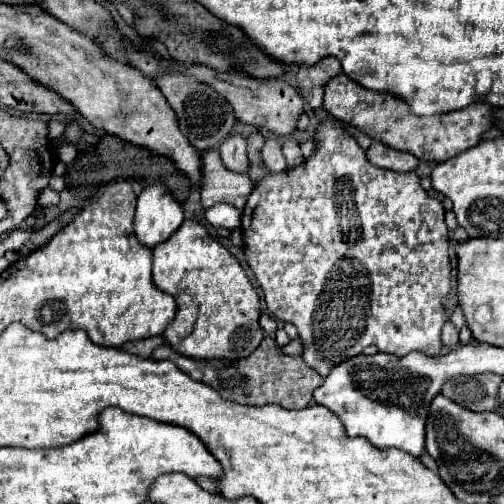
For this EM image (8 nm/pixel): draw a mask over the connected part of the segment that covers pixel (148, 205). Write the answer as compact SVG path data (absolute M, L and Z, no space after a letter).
M148 186L138 196L134 234L140 244L154 248L168 240L184 222L182 206L164 186Z

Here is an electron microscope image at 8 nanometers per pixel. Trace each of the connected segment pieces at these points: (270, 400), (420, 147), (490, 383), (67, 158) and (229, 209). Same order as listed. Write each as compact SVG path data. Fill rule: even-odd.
M266 336L262 340L262 344L244 360L238 362L230 362L230 360L192 360L186 358L178 352L174 352L168 344L160 346L154 354L154 360L172 360L182 372L186 372L190 378L206 382L208 386L212 386L222 398L230 400L230 402L238 402L238 404L250 404L250 406L264 406L264 404L278 404L282 408L288 410L298 410L298 408L306 408L308 402L312 400L312 392L322 384L320 374L316 374L316 370L312 370L310 366L306 366L306 362L302 358L292 358L286 356L278 350L278 344L274 338Z
M344 72L328 82L324 94L324 110L340 122L364 130L364 134L368 134L370 138L376 138L396 150L408 150L416 158L430 162L442 162L460 154L466 148L472 148L480 142L480 136L492 126L488 104L470 104L468 108L436 116L416 116L408 110L406 102L398 100L392 94L372 92L348 78Z
M498 374L456 376L442 384L442 396L474 412L498 412L496 390L502 378Z
M64 143L59 148L59 154L57 151L57 156L59 156L59 159L62 157L62 161L65 164L70 164L78 155L78 150L76 147L72 144Z
M218 204L218 206L212 206L206 210L206 220L212 224L212 226L222 226L222 228L238 228L240 226L240 218L242 218L242 212L236 210L234 206L230 204Z

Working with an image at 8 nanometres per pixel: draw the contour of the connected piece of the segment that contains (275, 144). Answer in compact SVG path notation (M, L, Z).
M266 140L264 148L262 148L262 158L264 158L264 164L270 172L282 172L286 168L280 140Z

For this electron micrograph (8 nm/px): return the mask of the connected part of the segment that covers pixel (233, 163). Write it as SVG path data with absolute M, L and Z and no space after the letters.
M228 136L220 148L220 160L224 162L224 166L232 172L240 172L240 174L248 174L248 156L246 156L246 140L242 136Z

